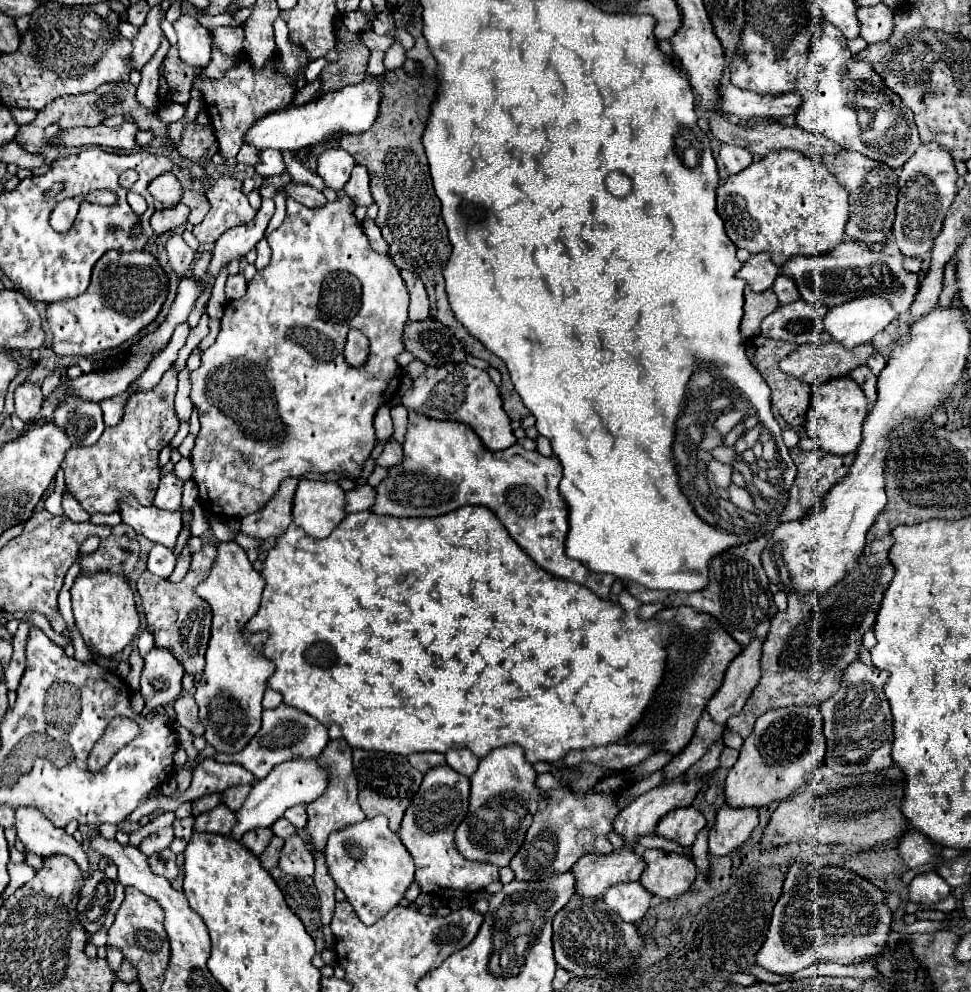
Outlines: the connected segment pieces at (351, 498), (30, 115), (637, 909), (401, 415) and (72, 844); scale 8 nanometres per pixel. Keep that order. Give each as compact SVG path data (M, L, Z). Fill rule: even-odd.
M366 484L366 486L358 486L356 490L346 494L346 512L362 512L362 510L370 510L374 506L374 498L376 498L376 490L374 486Z
M7 107L10 110L10 114L12 114L12 118L18 122L18 124L26 124L26 122L32 122L34 118L36 118L36 112L32 109L18 109Z
M628 882L612 886L602 900L610 910L620 914L624 922L638 922L650 908L652 894L648 894L648 890L640 886L640 882Z
M393 405L390 408L391 418L394 424L394 438L403 444L408 424L408 412L402 405Z
M20 806L16 808L16 832L18 840L24 848L38 856L52 856L52 854L66 854L76 860L82 872L88 870L88 858L82 846L68 836L62 828L56 828L44 814L36 808Z

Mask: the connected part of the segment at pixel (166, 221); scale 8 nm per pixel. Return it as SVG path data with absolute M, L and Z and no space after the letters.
M178 204L174 208L168 208L168 210L156 210L152 214L152 228L156 234L166 234L178 226L182 226L186 220L188 220L188 214L190 214L190 208L186 204Z

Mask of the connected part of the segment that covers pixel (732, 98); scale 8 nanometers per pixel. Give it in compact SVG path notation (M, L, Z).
M721 83L718 88L720 108L726 114L732 114L734 118L740 118L740 120L748 120L754 116L768 116L768 118L790 116L800 106L798 92L772 96L772 94L752 94L748 90L740 90L732 84Z

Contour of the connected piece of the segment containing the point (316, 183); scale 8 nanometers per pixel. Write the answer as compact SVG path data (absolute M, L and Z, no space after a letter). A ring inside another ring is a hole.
M282 151L282 155L284 158L285 171L291 175L291 182L294 182L294 184L310 184L317 190L323 191L324 181L318 174L311 172L298 162L292 152Z

